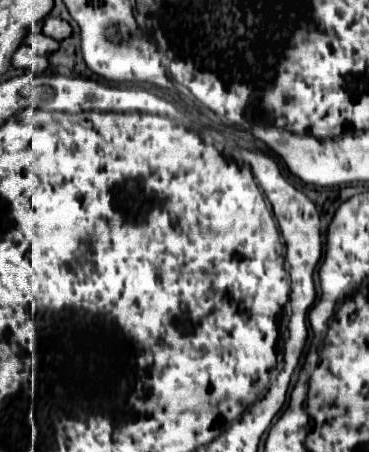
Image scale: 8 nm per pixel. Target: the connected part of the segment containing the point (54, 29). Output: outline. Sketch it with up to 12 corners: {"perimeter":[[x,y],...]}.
{"perimeter":[[45,18],[43,32],[55,40],[65,40],[71,26],[63,18]]}

